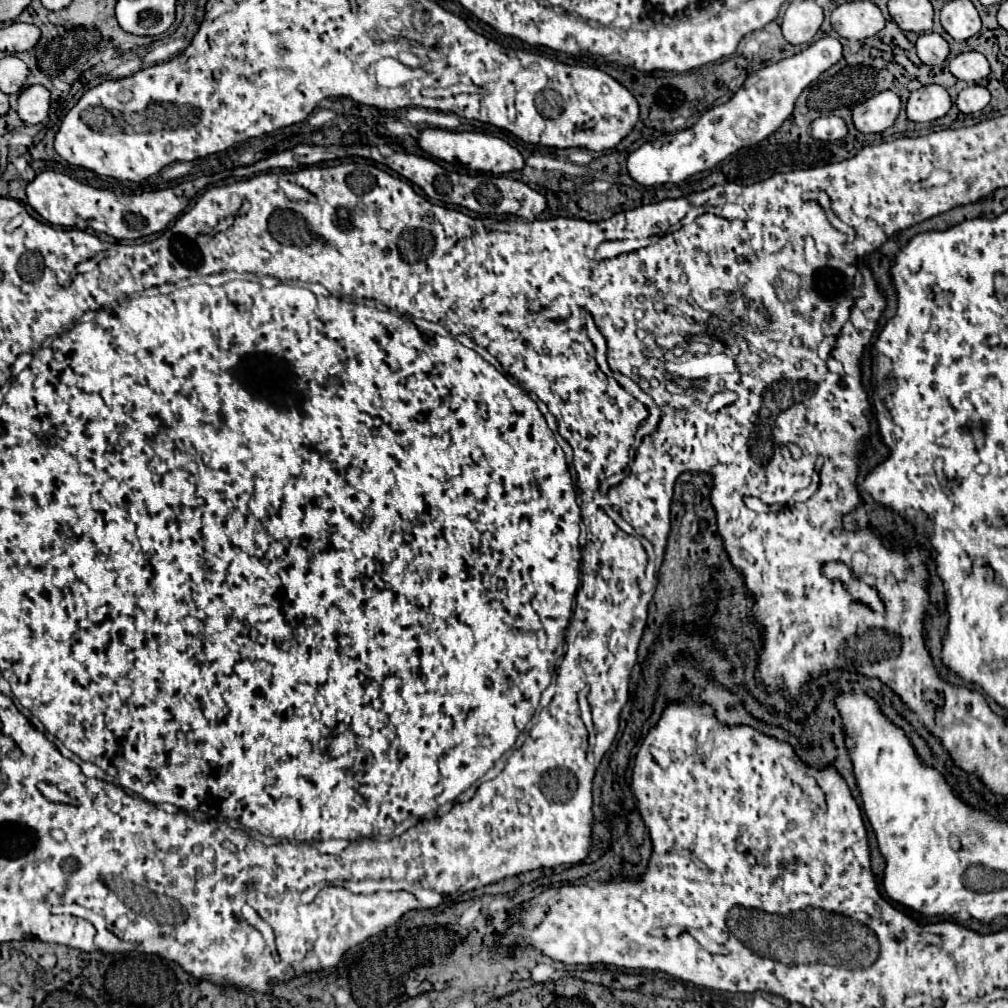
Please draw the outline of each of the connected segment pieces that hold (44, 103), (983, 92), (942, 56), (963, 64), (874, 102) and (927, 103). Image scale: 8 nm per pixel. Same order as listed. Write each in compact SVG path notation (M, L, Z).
M35 84L21 92L17 102L17 114L25 124L39 124L47 120L49 104L49 90L45 86Z
M973 84L973 86L967 86L965 90L959 92L957 96L957 108L963 112L963 114L977 114L981 110L987 108L991 100L991 94L985 86L979 86L979 84Z
M925 32L917 38L917 54L923 64L943 64L949 56L949 44L941 34Z
M963 52L949 62L949 70L963 82L979 82L989 74L989 62L979 52Z
M885 90L855 106L853 124L863 134L883 132L889 126L893 126L899 110L901 110L899 96L891 90Z
M939 84L915 90L907 102L907 118L913 122L931 122L945 116L949 110L951 110L951 96Z

